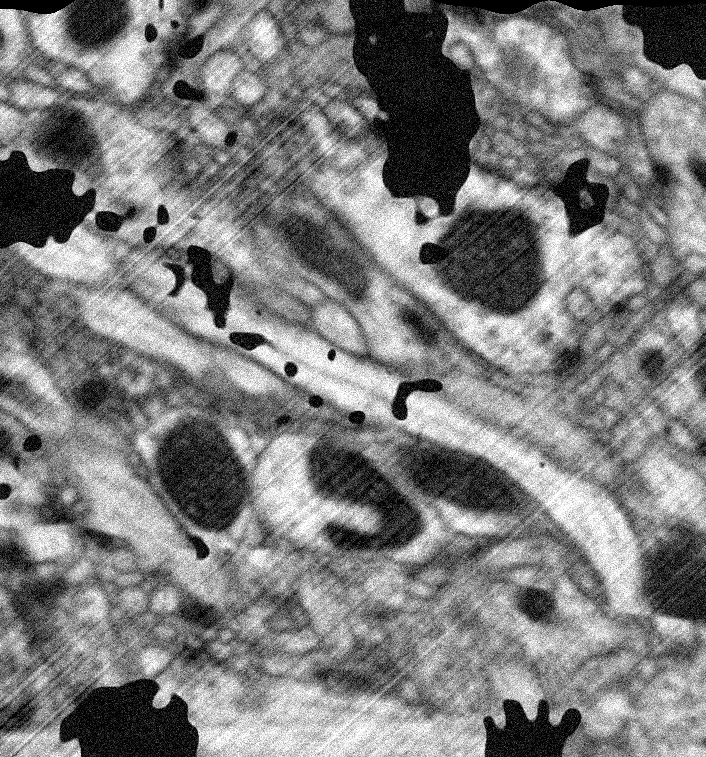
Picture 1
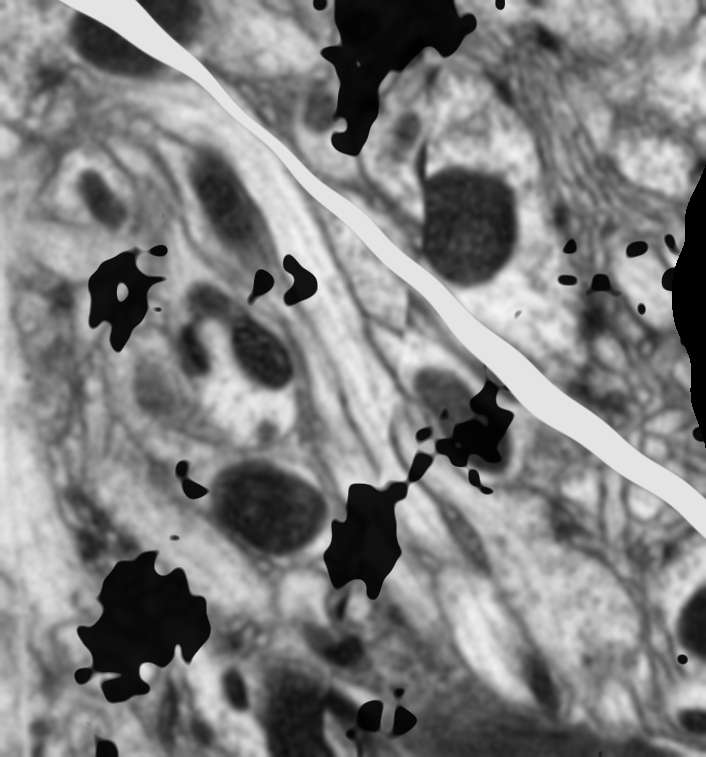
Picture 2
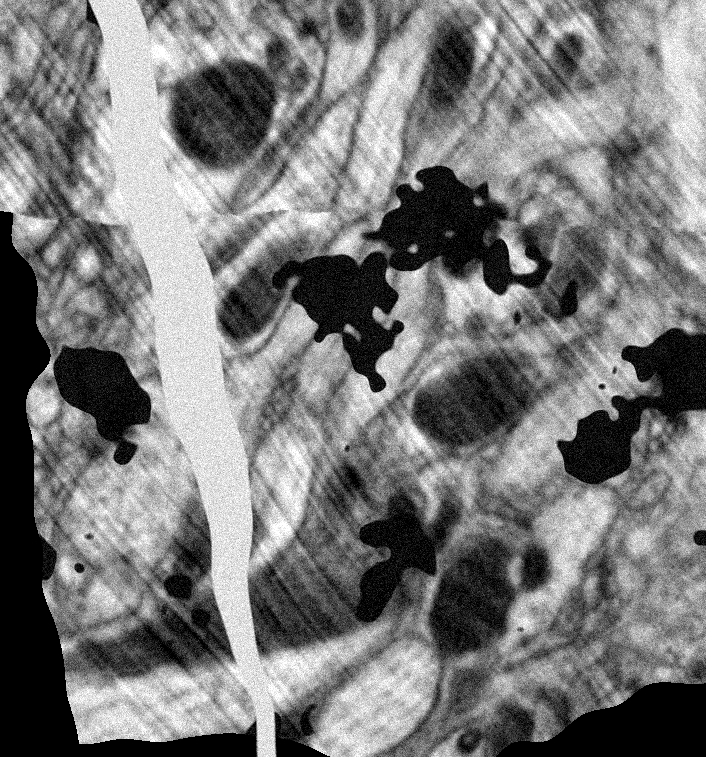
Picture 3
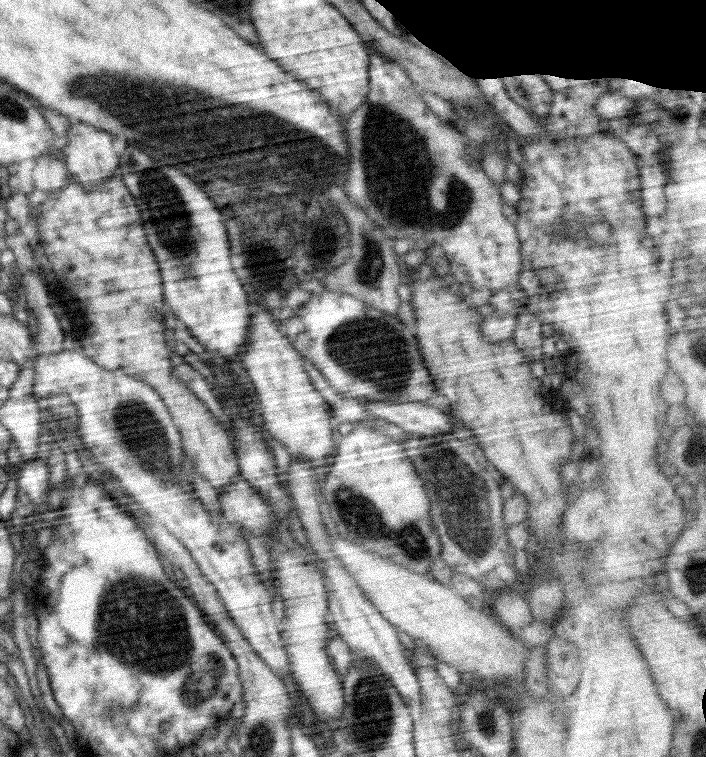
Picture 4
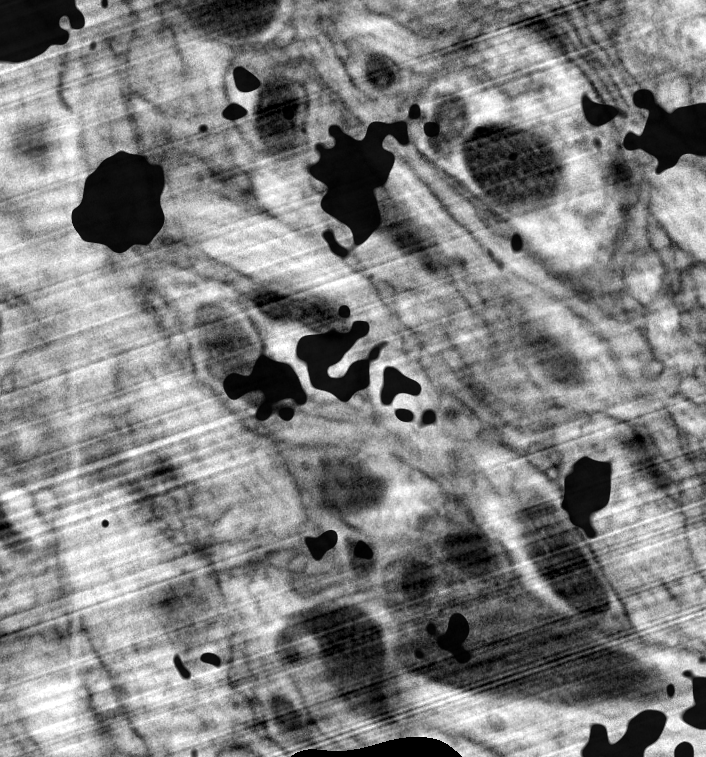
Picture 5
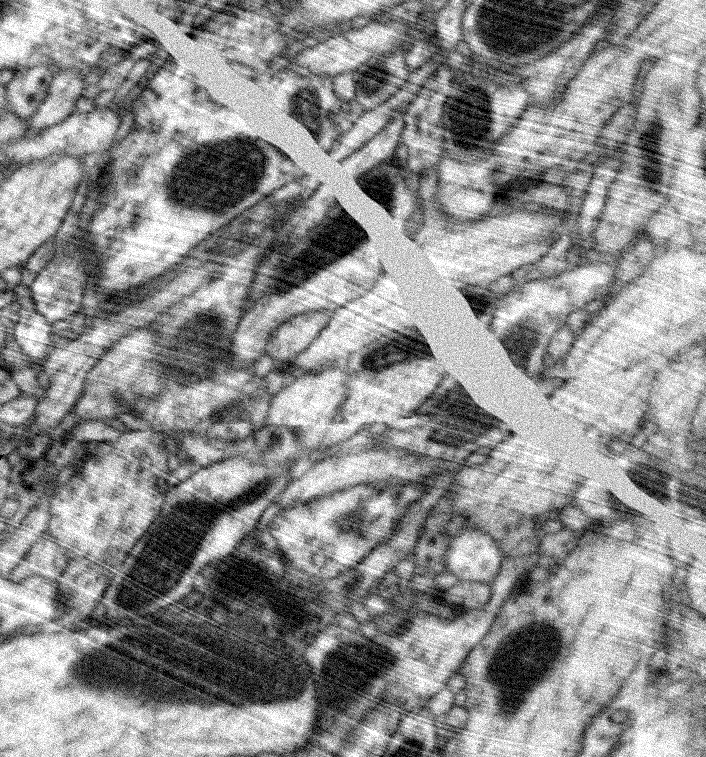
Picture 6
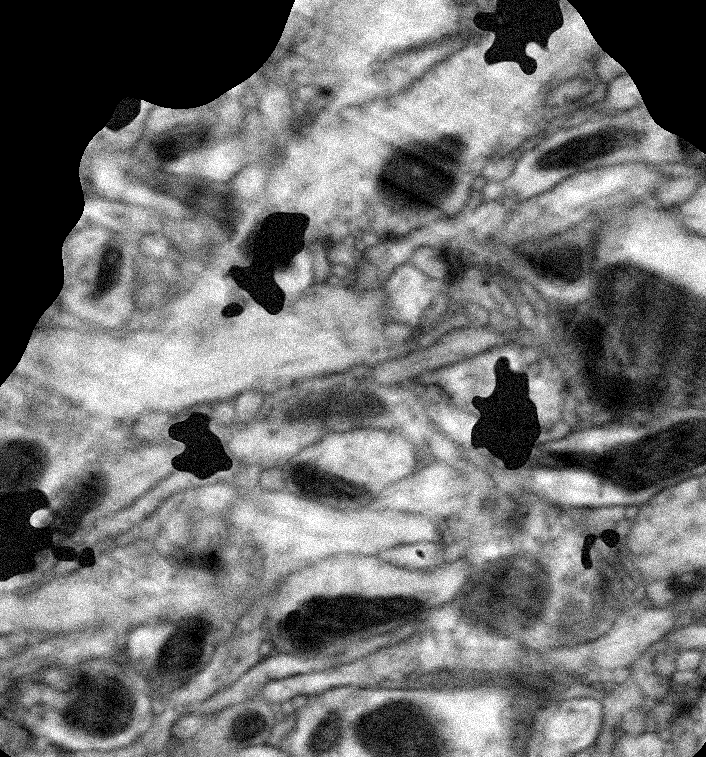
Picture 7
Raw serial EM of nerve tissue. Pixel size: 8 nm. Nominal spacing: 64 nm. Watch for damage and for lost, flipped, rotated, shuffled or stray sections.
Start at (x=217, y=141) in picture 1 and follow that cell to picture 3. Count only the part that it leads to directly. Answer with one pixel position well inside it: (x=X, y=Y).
(x=235, y=313)

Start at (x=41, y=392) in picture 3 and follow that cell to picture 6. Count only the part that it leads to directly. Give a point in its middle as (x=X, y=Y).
(x=12, y=414)

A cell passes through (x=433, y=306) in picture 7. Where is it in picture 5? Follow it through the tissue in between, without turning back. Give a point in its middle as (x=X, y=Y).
(x=237, y=524)

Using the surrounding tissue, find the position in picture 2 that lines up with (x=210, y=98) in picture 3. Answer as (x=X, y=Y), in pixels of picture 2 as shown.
(x=473, y=207)

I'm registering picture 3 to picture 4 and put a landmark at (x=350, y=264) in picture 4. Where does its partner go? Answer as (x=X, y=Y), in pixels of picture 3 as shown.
(x=428, y=495)

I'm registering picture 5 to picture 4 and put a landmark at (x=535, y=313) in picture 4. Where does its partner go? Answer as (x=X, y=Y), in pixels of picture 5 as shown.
(x=193, y=550)

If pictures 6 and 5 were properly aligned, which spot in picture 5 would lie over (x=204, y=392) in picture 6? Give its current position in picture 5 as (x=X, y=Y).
(x=494, y=371)

